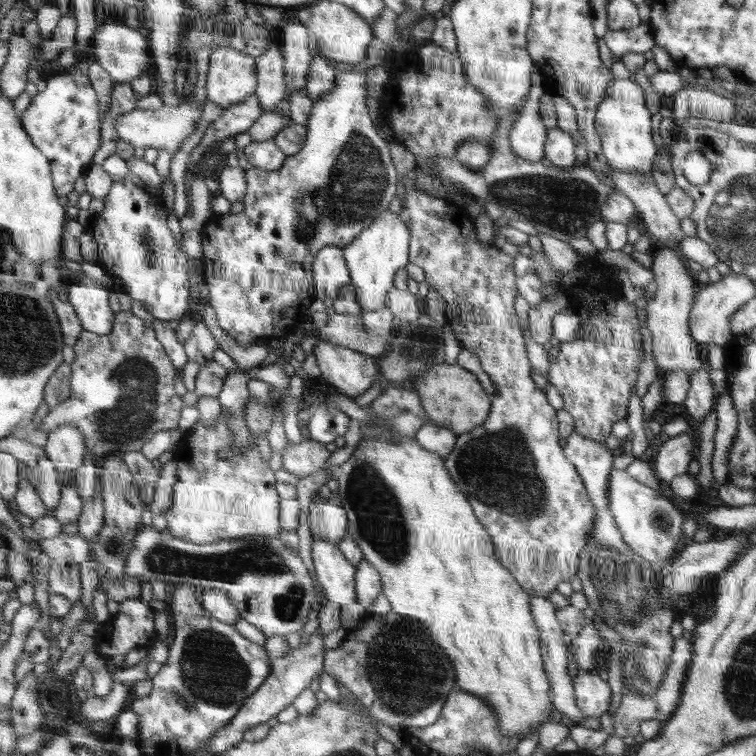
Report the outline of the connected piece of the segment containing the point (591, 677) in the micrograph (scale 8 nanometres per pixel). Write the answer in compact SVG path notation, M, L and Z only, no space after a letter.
M581 670L574 677L573 689L578 708L584 717L599 718L609 710L612 700L610 685L596 670Z

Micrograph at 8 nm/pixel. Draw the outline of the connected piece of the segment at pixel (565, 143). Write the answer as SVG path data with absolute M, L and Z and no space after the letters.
M557 127L547 129L545 156L554 167L572 168L576 165L572 135Z

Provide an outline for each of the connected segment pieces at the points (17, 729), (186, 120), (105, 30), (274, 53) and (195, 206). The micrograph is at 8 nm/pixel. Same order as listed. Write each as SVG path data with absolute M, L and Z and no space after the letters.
M30 670L26 678L16 685L11 708L14 710L14 733L19 736L32 734L43 725L43 714L37 702L37 675Z
M183 96L182 100L175 106L162 105L156 110L134 109L132 112L112 119L109 132L115 138L125 140L134 147L155 148L166 150L166 152L178 152L184 141L195 132L199 118L202 116L200 109L190 105L190 97Z
M105 20L101 26L95 28L89 53L92 59L111 76L114 83L130 85L134 78L149 74L151 55L145 39L143 31L136 31L124 22Z
M272 41L268 50L262 56L256 57L257 87L255 95L258 97L258 102L264 113L276 110L285 97L287 86L283 63L284 57L282 51Z
M194 174L194 180L190 184L189 207L192 208L192 216L183 216L179 219L180 227L183 230L192 228L200 230L207 223L207 220L214 214L211 209L212 193L206 187L204 180Z

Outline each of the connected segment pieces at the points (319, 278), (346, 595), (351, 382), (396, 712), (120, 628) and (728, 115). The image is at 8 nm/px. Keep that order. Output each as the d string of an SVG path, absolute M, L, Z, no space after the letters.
M326 245L318 251L312 263L315 298L321 301L340 298L340 293L350 283L343 249Z
M314 539L312 559L324 600L352 604L356 600L355 566L331 542Z
M320 340L320 344L314 346L312 356L317 360L320 375L330 387L353 401L378 378L376 358L326 340Z
M394 611L387 614L367 613L362 616L354 628L347 630L347 635L336 649L325 651L323 672L346 686L368 710L369 716L401 731L409 727L422 728L434 724L450 690L457 684L452 661L445 650L434 642L428 629L418 619L399 615Z
M126 599L119 604L119 612L113 616L111 643L104 650L105 657L126 655L132 648L143 646L156 636L155 612L146 599Z
M686 86L672 98L672 107L679 118L692 116L728 123L735 117L735 101L718 96L706 87Z

